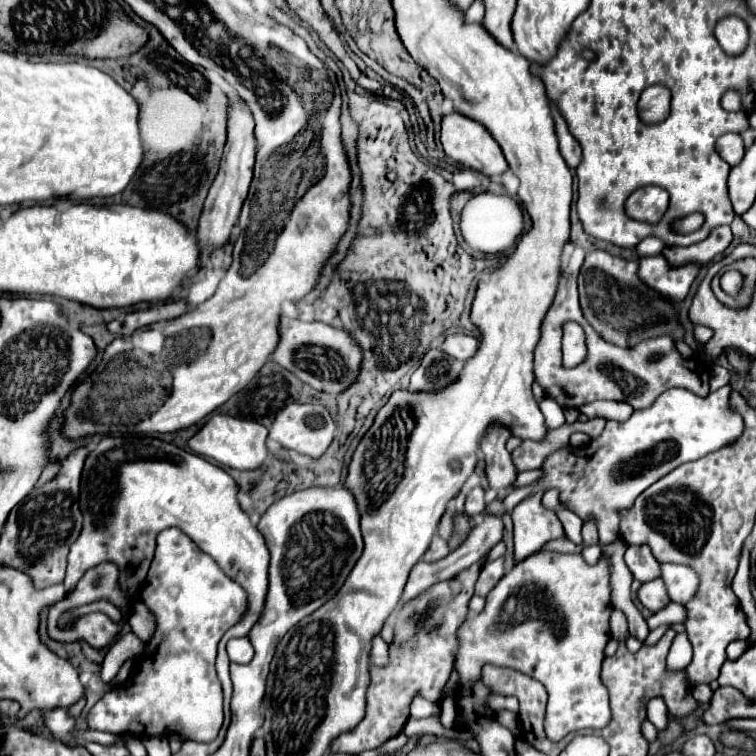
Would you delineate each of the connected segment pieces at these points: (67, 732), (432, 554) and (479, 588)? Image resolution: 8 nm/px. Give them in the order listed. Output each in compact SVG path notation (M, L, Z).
M67 709L45 711L43 715L45 715L45 723L47 723L47 727L51 729L51 733L53 733L61 743L65 743L67 747L75 747L75 745L79 745L77 739L71 737L71 731L73 731L75 721L67 715Z
M435 535L433 537L433 541L431 541L431 547L427 549L427 553L425 553L425 561L439 561L439 559L443 559L445 555L449 555L449 547L447 547L447 543L439 537L439 535Z
M503 557L491 561L491 563L485 563L483 569L481 569L481 575L477 579L477 585L475 585L475 593L481 595L481 597L487 597L487 593L499 583L499 579L505 575L505 567L503 567Z

